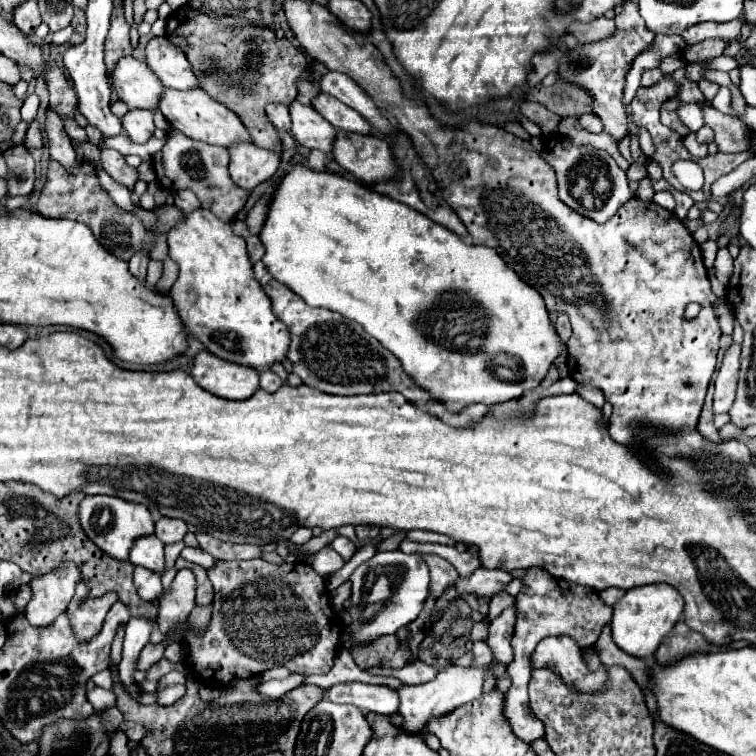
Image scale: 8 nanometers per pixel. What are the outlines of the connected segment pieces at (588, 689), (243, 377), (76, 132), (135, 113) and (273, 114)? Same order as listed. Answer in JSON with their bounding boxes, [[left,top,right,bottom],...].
[[532,637,606,693],[192,351,258,399],[64,117,88,141],[122,109,154,143],[266,105,290,131]]

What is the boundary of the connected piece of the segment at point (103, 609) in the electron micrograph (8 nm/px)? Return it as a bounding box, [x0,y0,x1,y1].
[68,581,118,641]

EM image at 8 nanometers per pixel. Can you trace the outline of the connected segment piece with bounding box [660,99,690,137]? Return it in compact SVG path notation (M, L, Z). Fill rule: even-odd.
M670 99L670 101L666 101L664 103L664 107L662 107L662 111L660 111L660 121L666 125L666 127L670 127L670 129L674 129L678 135L688 135L690 131L678 121L678 117L676 117L676 107L678 107L678 99Z

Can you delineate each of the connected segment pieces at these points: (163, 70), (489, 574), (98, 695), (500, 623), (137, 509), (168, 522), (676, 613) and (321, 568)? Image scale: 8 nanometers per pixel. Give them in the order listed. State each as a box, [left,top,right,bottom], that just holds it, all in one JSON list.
[[146,37,198,89],[456,569,514,595],[88,687,116,711],[488,605,518,663],[80,495,154,559],[156,517,188,543],[610,583,684,659],[312,547,344,577]]

